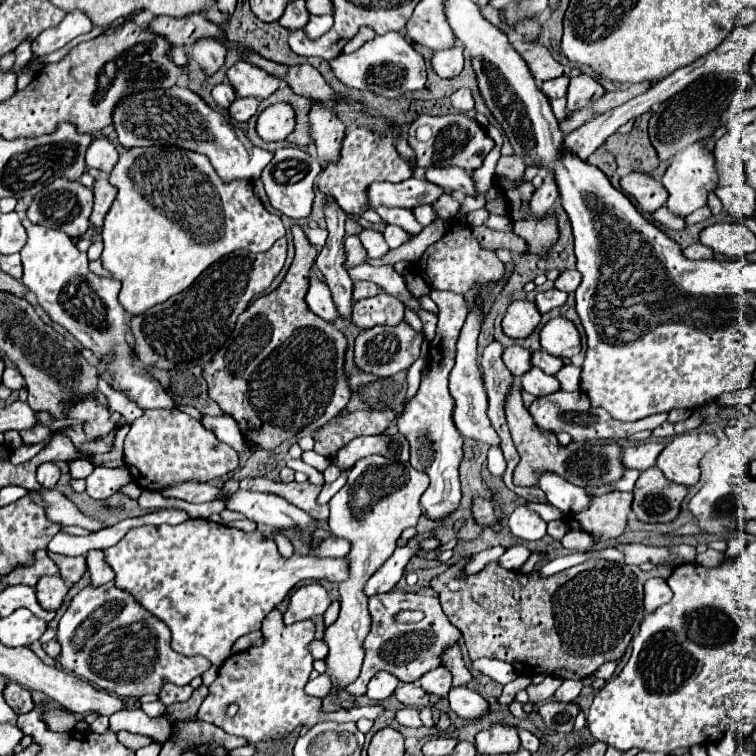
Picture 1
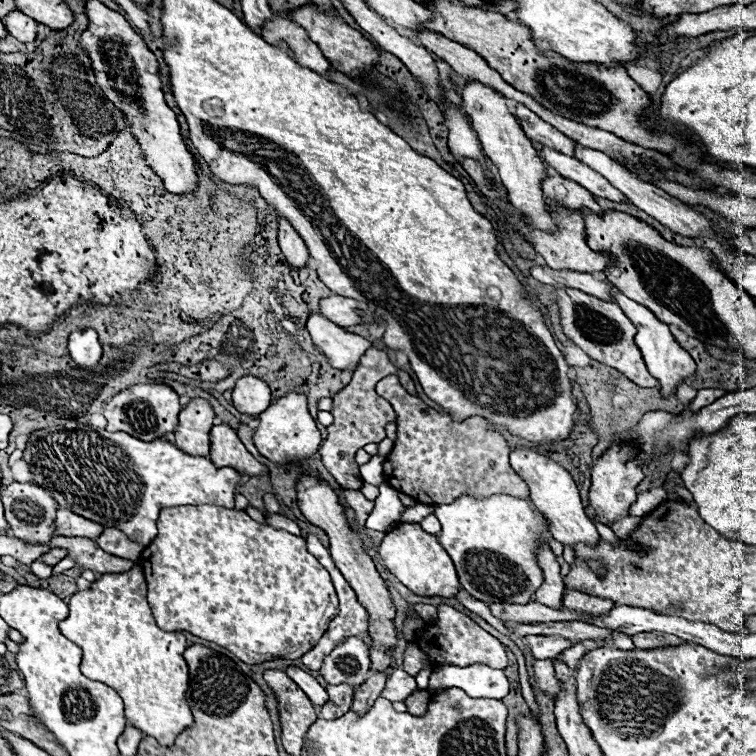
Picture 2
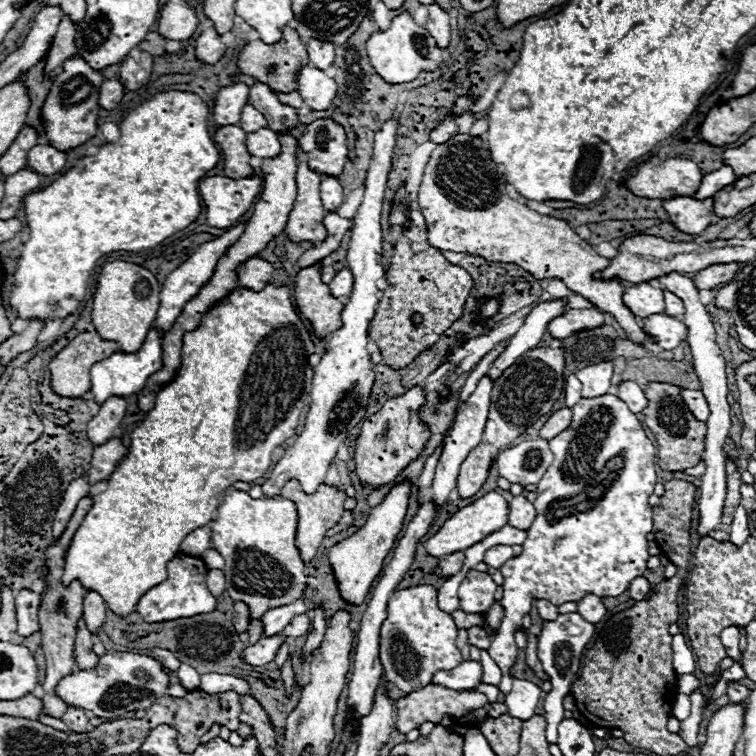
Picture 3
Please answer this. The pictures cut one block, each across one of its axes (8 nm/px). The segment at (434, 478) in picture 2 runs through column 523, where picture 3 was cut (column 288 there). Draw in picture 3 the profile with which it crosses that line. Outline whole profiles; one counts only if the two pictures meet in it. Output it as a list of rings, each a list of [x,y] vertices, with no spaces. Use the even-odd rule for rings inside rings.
[[[288,480],[280,492],[282,498],[288,498],[288,500],[294,500],[296,506],[298,506],[298,548],[302,552],[302,558],[306,560],[306,564],[314,558],[320,542],[324,540],[326,536],[326,530],[332,528],[334,524],[338,524],[342,512],[344,512],[344,500],[348,498],[346,492],[342,488],[336,488],[336,486],[328,486],[328,484],[320,484],[318,490],[314,494],[306,494],[302,492],[298,480]]]

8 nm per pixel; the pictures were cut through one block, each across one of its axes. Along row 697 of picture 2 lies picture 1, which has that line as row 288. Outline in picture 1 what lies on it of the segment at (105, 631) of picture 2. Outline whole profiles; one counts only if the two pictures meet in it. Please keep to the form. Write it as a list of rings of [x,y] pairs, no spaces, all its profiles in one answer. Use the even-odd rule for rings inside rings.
[[[172,146],[130,148],[120,154],[114,170],[110,172],[110,184],[118,188],[118,196],[104,218],[104,252],[100,260],[112,278],[122,284],[118,300],[132,316],[138,316],[152,306],[166,302],[172,294],[186,290],[210,264],[222,256],[240,248],[250,252],[266,252],[286,234],[282,220],[276,214],[270,214],[254,198],[250,180],[234,180],[224,184],[206,156],[190,150]]]

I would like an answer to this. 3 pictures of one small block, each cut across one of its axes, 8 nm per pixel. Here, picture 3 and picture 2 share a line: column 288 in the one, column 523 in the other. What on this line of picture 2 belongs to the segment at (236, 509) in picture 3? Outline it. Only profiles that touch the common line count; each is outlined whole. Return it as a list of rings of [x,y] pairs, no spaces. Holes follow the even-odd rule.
[[[470,494],[456,498],[452,504],[440,504],[434,508],[436,518],[440,520],[442,530],[436,534],[438,542],[446,548],[454,560],[458,580],[462,588],[476,600],[482,602],[504,602],[504,604],[526,604],[530,602],[536,588],[542,584],[542,570],[536,564],[536,546],[542,540],[548,540],[548,522],[540,512],[536,512],[526,500],[512,498],[506,494],[494,494],[488,498],[474,498]]]

